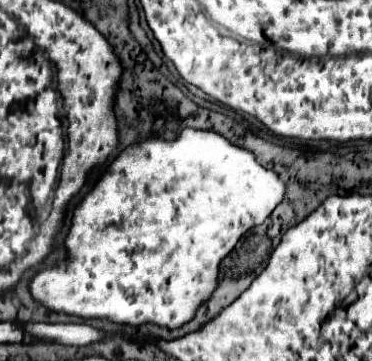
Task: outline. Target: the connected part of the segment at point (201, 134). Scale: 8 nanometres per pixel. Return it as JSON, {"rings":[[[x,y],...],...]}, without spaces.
{"rings":[[[184,129],[182,135],[172,141],[166,143],[162,139],[148,139],[142,145],[132,145],[128,149],[124,149],[116,161],[110,165],[110,169],[100,177],[100,181],[96,183],[96,187],[92,189],[92,193],[76,207],[74,211],[74,219],[72,219],[72,227],[68,233],[68,251],[70,251],[70,263],[66,267],[54,267],[54,269],[44,269],[38,275],[34,275],[34,279],[30,281],[30,293],[36,301],[40,301],[42,305],[46,305],[48,309],[56,311],[56,313],[68,313],[68,315],[78,315],[82,319],[88,317],[106,317],[110,321],[116,323],[124,323],[124,325],[142,325],[142,323],[156,323],[156,325],[164,325],[168,329],[176,329],[182,323],[190,321],[196,313],[196,309],[210,297],[210,293],[216,289],[216,277],[218,277],[218,265],[220,261],[234,249],[234,245],[238,243],[238,239],[252,229],[254,225],[264,223],[264,219],[274,211],[274,207],[284,199],[284,183],[280,181],[280,177],[274,171],[264,169],[250,151],[232,145],[230,141],[226,141],[222,135],[214,133],[214,131],[200,131],[200,129]]]}

